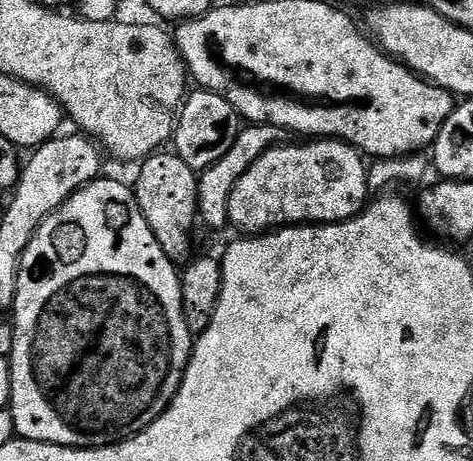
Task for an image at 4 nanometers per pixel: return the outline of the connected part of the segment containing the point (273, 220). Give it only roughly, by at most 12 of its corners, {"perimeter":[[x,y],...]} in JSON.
{"perimeter":[[347,142],[265,152],[229,196],[230,225],[258,236],[328,226],[369,202]]}

